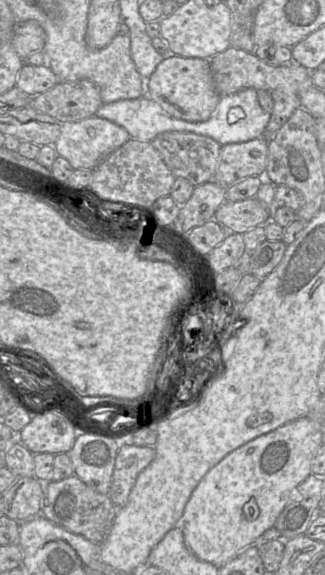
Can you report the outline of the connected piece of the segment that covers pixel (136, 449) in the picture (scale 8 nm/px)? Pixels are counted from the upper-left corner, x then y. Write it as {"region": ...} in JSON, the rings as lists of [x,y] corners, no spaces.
{"region":[[[121,445],[115,460],[109,497],[118,508],[124,507],[136,479],[155,458],[154,447]]]}

